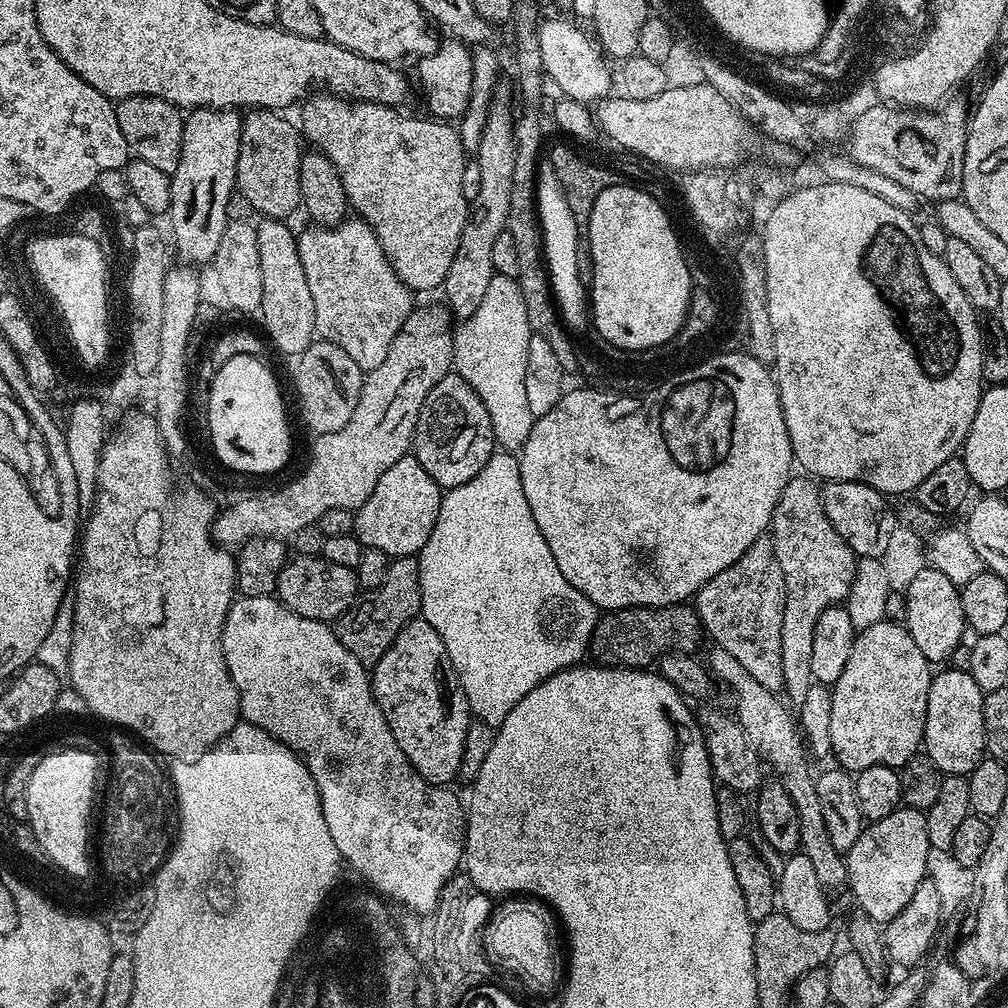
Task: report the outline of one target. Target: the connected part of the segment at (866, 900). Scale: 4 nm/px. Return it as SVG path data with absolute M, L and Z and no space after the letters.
M901 806L895 808L886 818L873 820L861 831L858 842L846 853L846 863L848 866L847 887L852 888L852 896L855 907L862 909L871 920L883 926L898 914L902 914L902 909L906 907L906 902L914 895L914 890L926 878L924 872L928 868L928 856L932 852L930 838L926 838L926 815L919 808Z

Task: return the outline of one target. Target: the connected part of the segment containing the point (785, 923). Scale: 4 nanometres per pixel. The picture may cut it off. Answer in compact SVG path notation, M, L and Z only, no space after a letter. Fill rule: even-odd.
M773 914L766 919L759 921L754 928L754 970L756 971L756 981L762 986L780 986L780 992L787 990L791 993L792 987L806 974L815 968L823 968L831 961L834 955L832 949L831 931L815 932L814 930L802 930L799 926L794 926L790 918L783 914ZM774 976L780 980L774 980Z

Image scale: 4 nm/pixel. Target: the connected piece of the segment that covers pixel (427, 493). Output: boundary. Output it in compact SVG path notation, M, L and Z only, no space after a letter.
M415 455L403 456L386 470L386 474L382 474L382 478L378 478L378 486L370 490L370 498L355 509L354 534L365 549L382 551L388 558L416 556L422 546L426 546L434 522L438 522L441 495L440 485L426 474L426 470L422 470Z

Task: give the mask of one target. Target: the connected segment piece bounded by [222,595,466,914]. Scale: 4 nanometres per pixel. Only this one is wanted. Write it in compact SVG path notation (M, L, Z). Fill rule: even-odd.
M275 595L271 596L240 596L232 601L230 610L226 614L224 633L222 634L222 650L226 658L226 666L232 675L234 686L240 695L240 715L247 723L266 730L276 740L282 741L291 752L299 754L305 766L316 783L316 789L320 795L322 814L326 818L326 826L330 826L330 838L334 838L334 844L340 845L344 855L355 864L360 872L367 876L368 883L374 883L378 888L384 889L388 895L395 896L397 900L404 900L412 907L425 909L429 914L435 912L439 906L439 898L443 887L449 879L456 875L464 858L464 837L466 835L466 808L451 791L448 786L432 784L422 774L410 766L406 754L402 754L402 746L394 742L394 734L390 734L390 726L386 726L386 718L378 706L378 702L372 693L372 681L369 669L365 668L350 650L340 641L339 635L332 632L323 620L311 620L294 614L288 607L281 604Z

